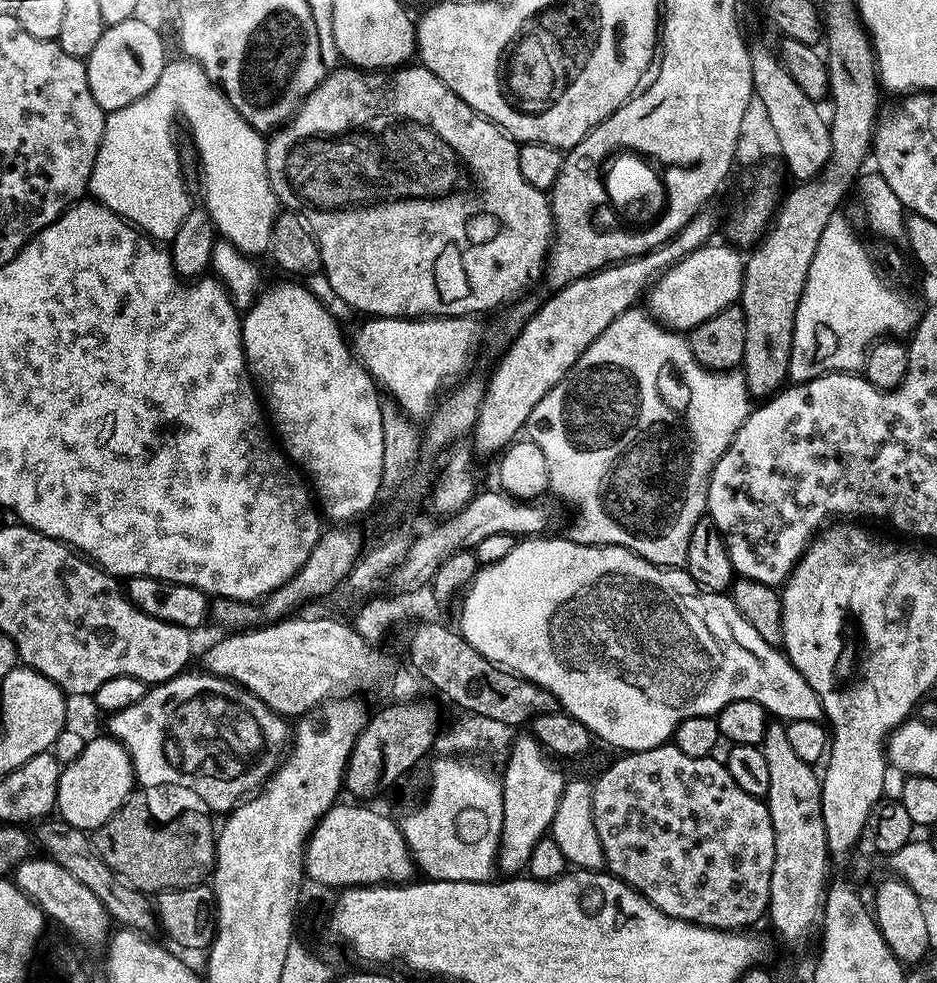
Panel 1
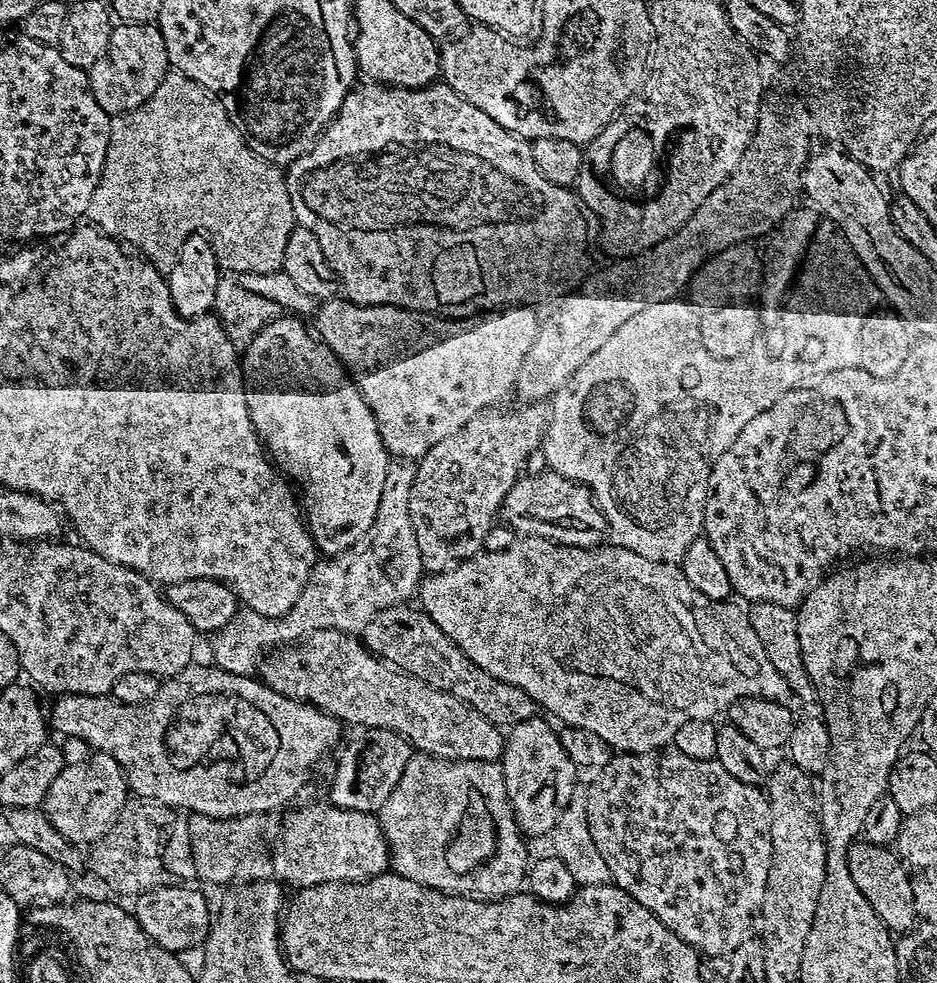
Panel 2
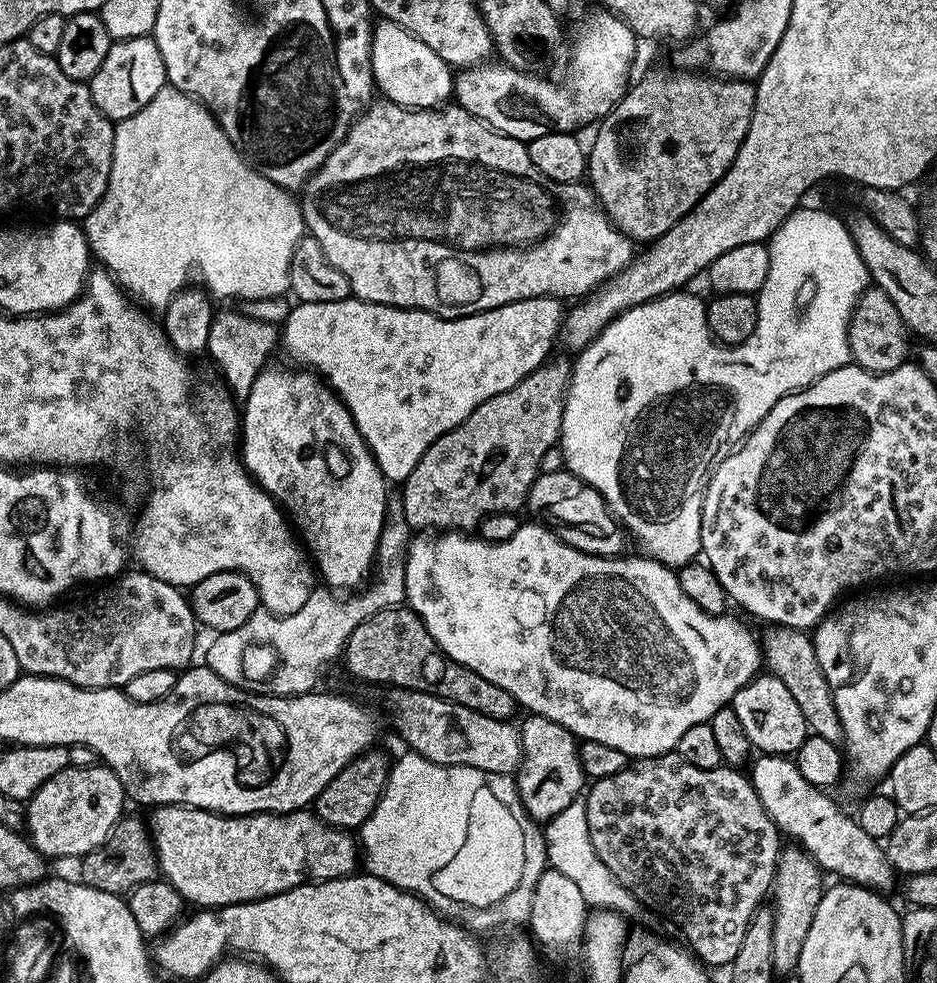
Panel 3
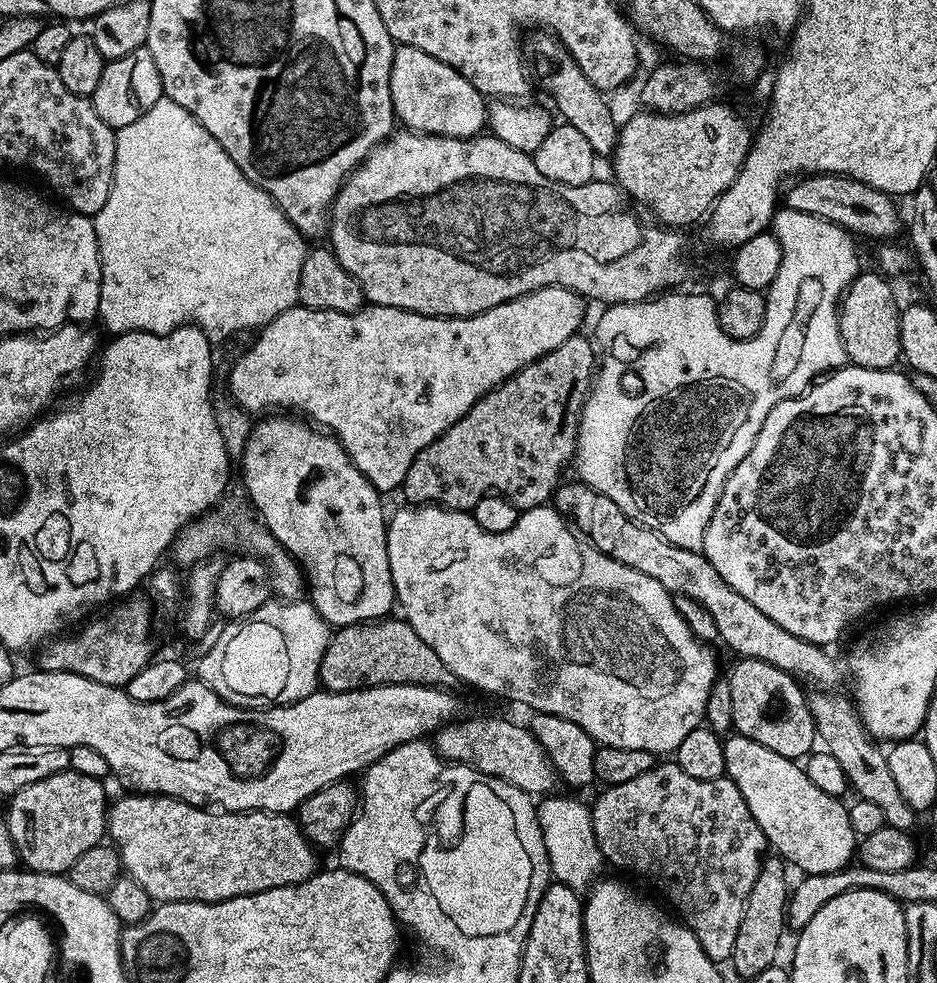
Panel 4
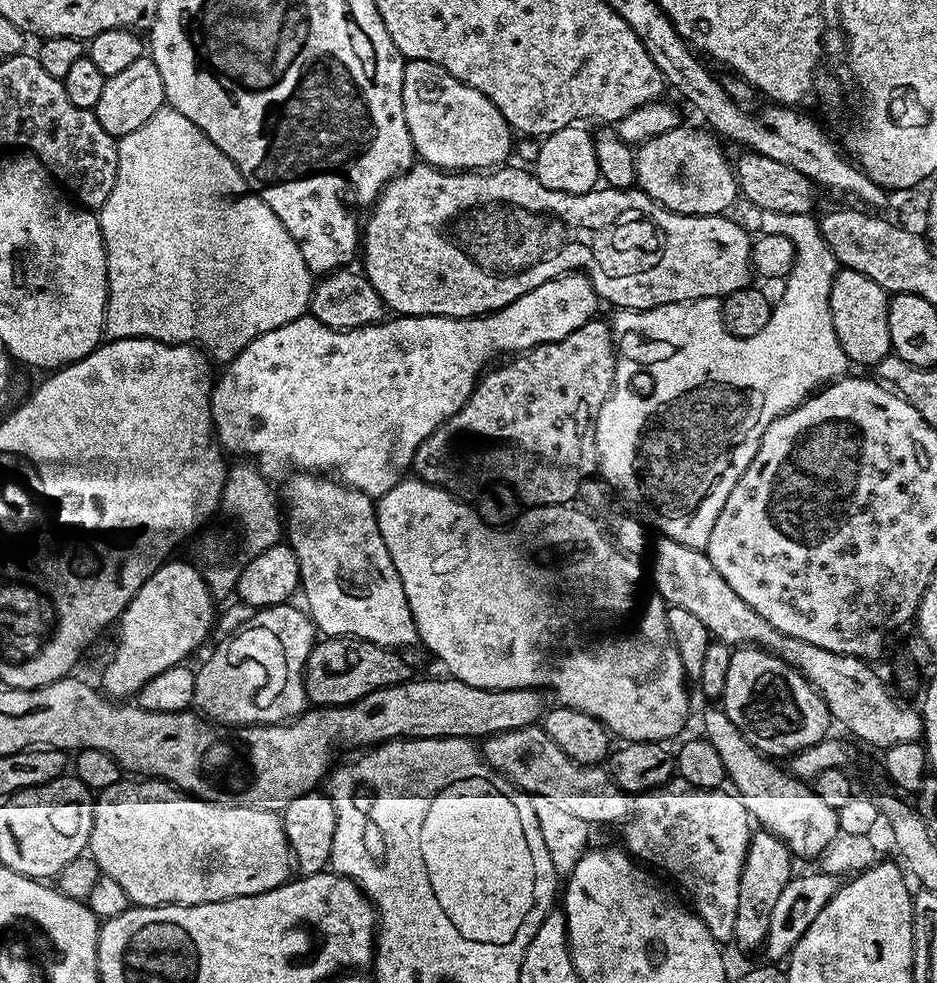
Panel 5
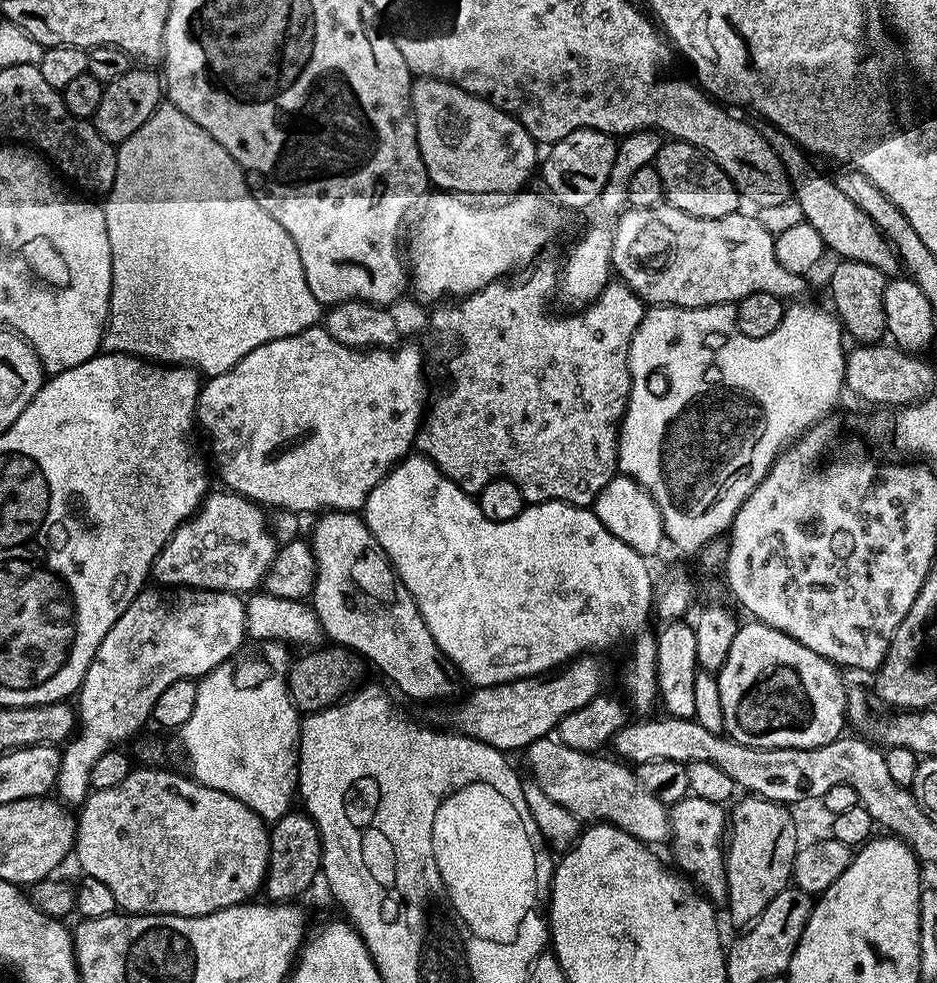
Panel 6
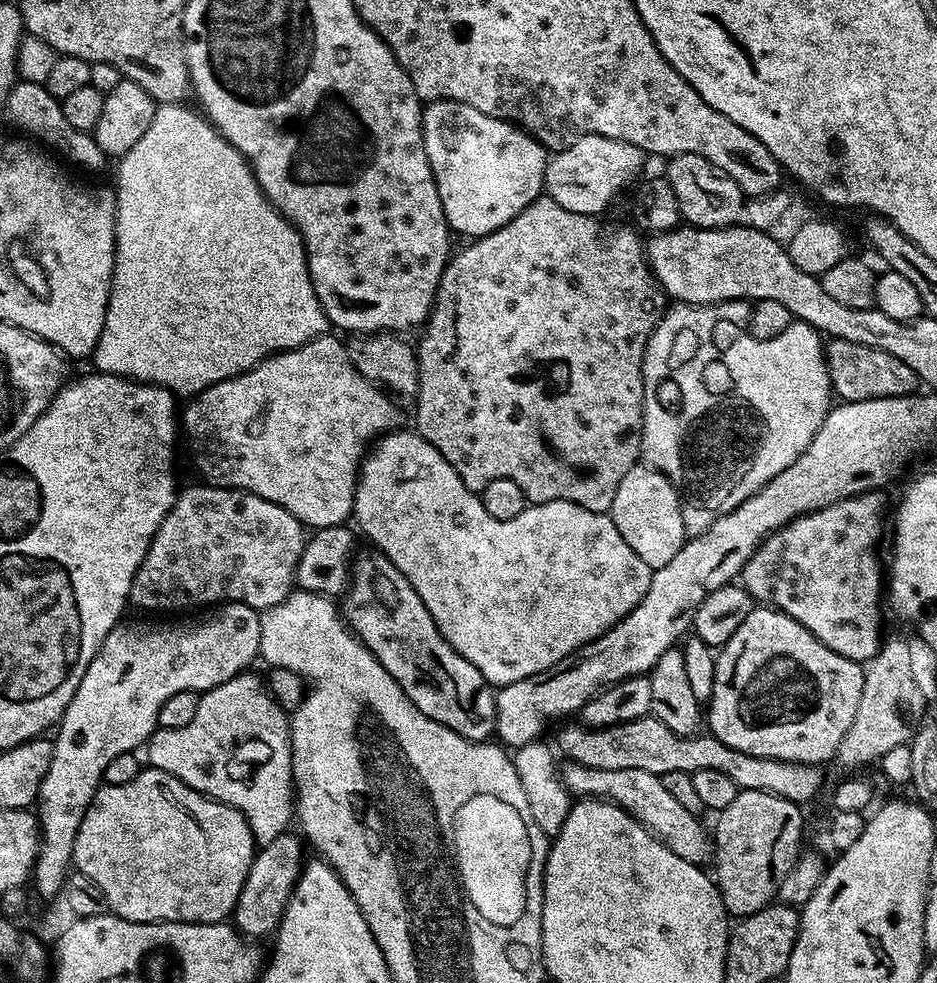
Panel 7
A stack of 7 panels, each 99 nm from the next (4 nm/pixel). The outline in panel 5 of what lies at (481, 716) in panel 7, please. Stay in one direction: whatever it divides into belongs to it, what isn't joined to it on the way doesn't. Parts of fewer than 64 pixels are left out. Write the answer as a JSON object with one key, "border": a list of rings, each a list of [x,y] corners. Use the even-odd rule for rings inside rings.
{"border":[[[297,473],[284,484],[282,508],[286,513],[286,540],[298,547],[300,557],[300,588],[312,588],[310,619],[317,633],[328,638],[351,638],[374,642],[383,648],[405,650],[418,637],[410,606],[406,602],[406,590],[402,590],[402,578],[394,570],[390,550],[382,542],[382,534],[376,521],[376,504],[373,497],[350,488],[339,481],[317,476],[315,473]]]}

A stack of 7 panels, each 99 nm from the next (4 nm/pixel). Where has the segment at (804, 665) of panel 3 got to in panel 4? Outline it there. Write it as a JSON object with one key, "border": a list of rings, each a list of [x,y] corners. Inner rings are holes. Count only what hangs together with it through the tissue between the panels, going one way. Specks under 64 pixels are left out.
{"border":[[[832,690],[812,691],[816,692],[807,693],[808,709],[816,723],[819,743],[823,751],[834,754],[834,759],[842,766],[842,774],[846,774],[849,789],[853,793],[856,791],[855,795],[859,799],[874,802],[874,806],[879,806],[887,827],[903,832],[912,830],[918,820],[918,814],[902,798],[902,793],[898,791],[898,786],[890,774],[887,751],[868,733],[853,701],[847,695],[835,696],[837,693]]]}

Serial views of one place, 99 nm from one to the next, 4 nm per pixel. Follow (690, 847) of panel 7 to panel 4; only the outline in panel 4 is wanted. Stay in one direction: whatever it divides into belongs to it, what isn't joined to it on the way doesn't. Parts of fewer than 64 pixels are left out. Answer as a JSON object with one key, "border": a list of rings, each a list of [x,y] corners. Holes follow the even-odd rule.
{"border":[[[472,716],[469,720],[464,720],[465,718],[457,719],[455,722],[451,724],[444,725],[443,728],[440,729],[439,732],[435,733],[434,736],[434,747],[437,752],[440,753],[441,756],[444,757],[445,760],[449,762],[455,762],[458,764],[466,764],[469,768],[475,768],[477,772],[485,772],[487,776],[497,776],[500,780],[505,780],[508,784],[513,784],[514,786],[518,786],[518,790],[522,790],[523,792],[527,792],[529,794],[537,794],[536,792],[544,792],[540,794],[548,794],[553,791],[552,788],[555,784],[558,784],[558,773],[556,768],[550,762],[550,758],[546,754],[546,750],[543,746],[536,741],[534,738],[534,734],[527,727],[524,728],[520,724],[515,724],[512,720],[499,720],[496,716]]]}

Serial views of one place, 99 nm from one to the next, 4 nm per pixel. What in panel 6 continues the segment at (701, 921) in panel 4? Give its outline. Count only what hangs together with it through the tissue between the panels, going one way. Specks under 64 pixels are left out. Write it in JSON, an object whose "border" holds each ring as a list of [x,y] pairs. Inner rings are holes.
{"border":[[[689,794],[668,808],[668,827],[672,856],[677,864],[675,867],[691,880],[712,901],[713,905],[723,905],[728,899],[728,883],[724,865],[726,855],[725,805],[706,802],[706,798],[698,798]]]}

